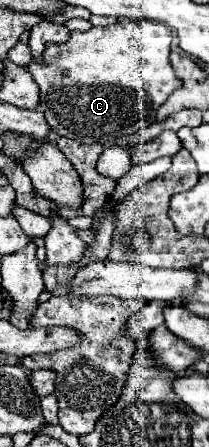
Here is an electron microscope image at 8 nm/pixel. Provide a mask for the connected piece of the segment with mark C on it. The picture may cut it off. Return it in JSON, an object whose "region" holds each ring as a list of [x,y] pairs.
{"region":[[[118,20],[106,28],[90,28],[88,32],[72,32],[64,44],[46,44],[42,62],[32,60],[28,72],[40,86],[40,110],[54,132],[78,142],[114,144],[156,120],[156,110],[166,102],[166,96],[182,82],[176,78],[168,54],[172,46],[172,32],[168,26],[152,20]]]}

